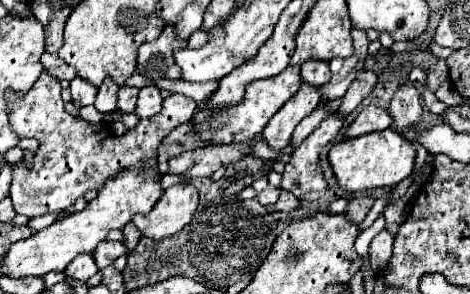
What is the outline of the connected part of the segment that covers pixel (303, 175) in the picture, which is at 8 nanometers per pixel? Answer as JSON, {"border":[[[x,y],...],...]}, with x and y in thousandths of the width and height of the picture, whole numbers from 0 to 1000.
{"border":[[[721,378],[704,384],[696,405],[683,412],[674,446],[666,446],[640,486],[640,500],[623,520],[619,548],[606,561],[598,643],[611,643],[632,677],[653,684],[670,684],[691,656],[696,622],[679,568],[679,520],[700,480],[709,480],[721,459],[721,446],[730,439],[730,412],[734,391]]]}

